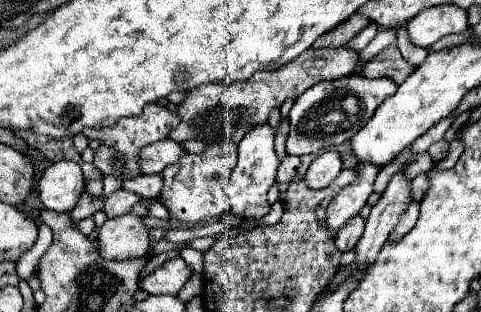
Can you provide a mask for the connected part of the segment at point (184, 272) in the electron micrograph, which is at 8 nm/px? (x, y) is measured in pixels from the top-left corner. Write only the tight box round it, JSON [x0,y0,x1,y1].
[142,257,192,295]

